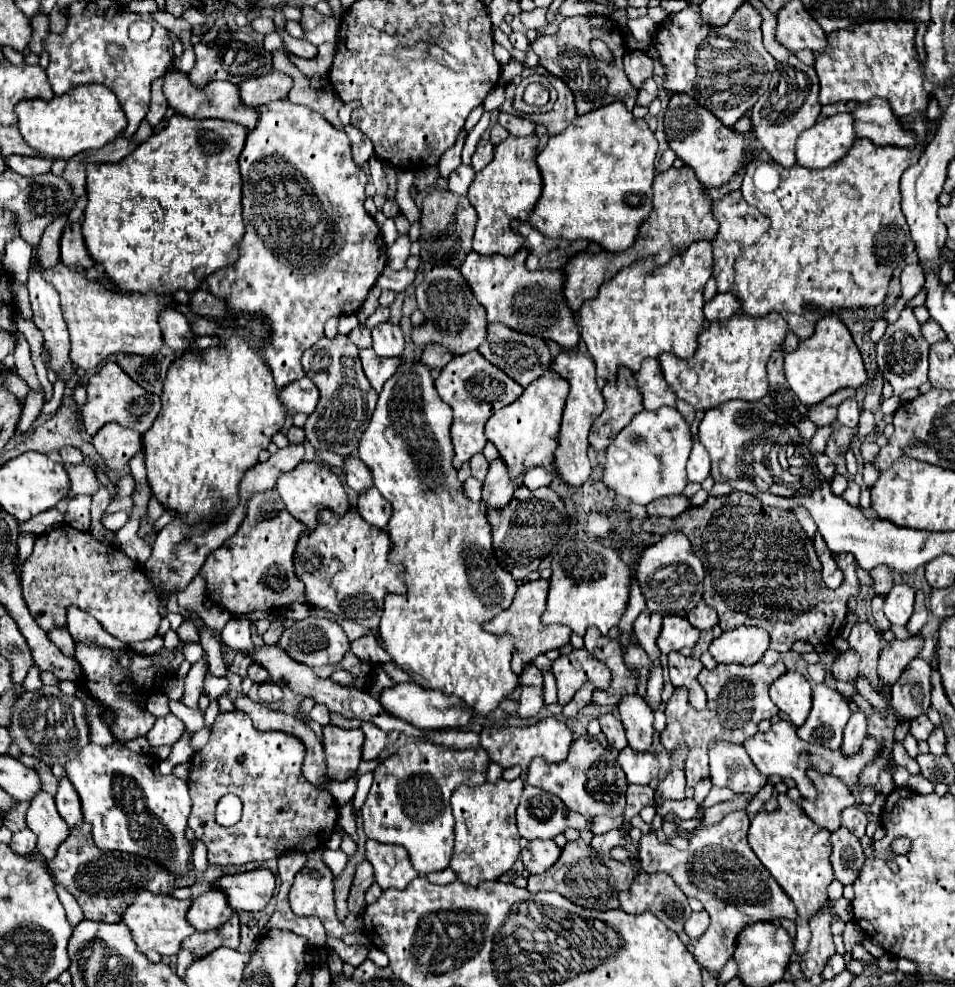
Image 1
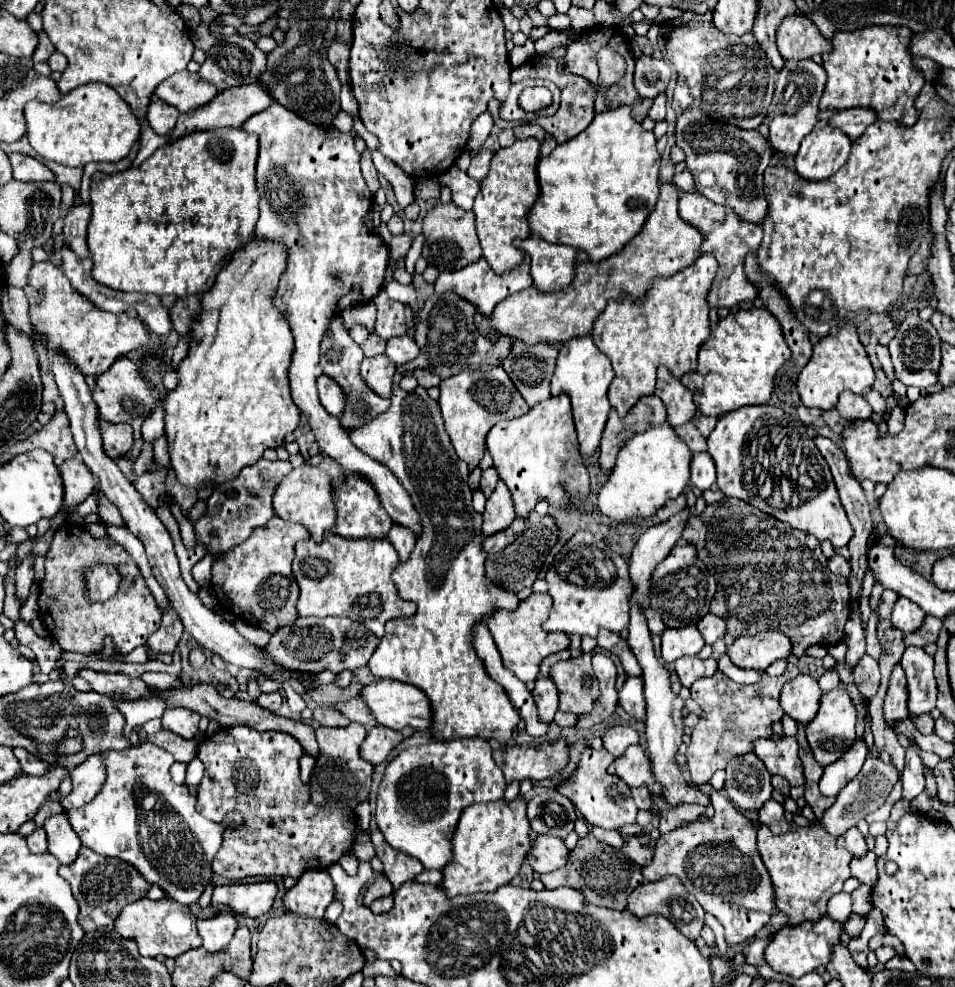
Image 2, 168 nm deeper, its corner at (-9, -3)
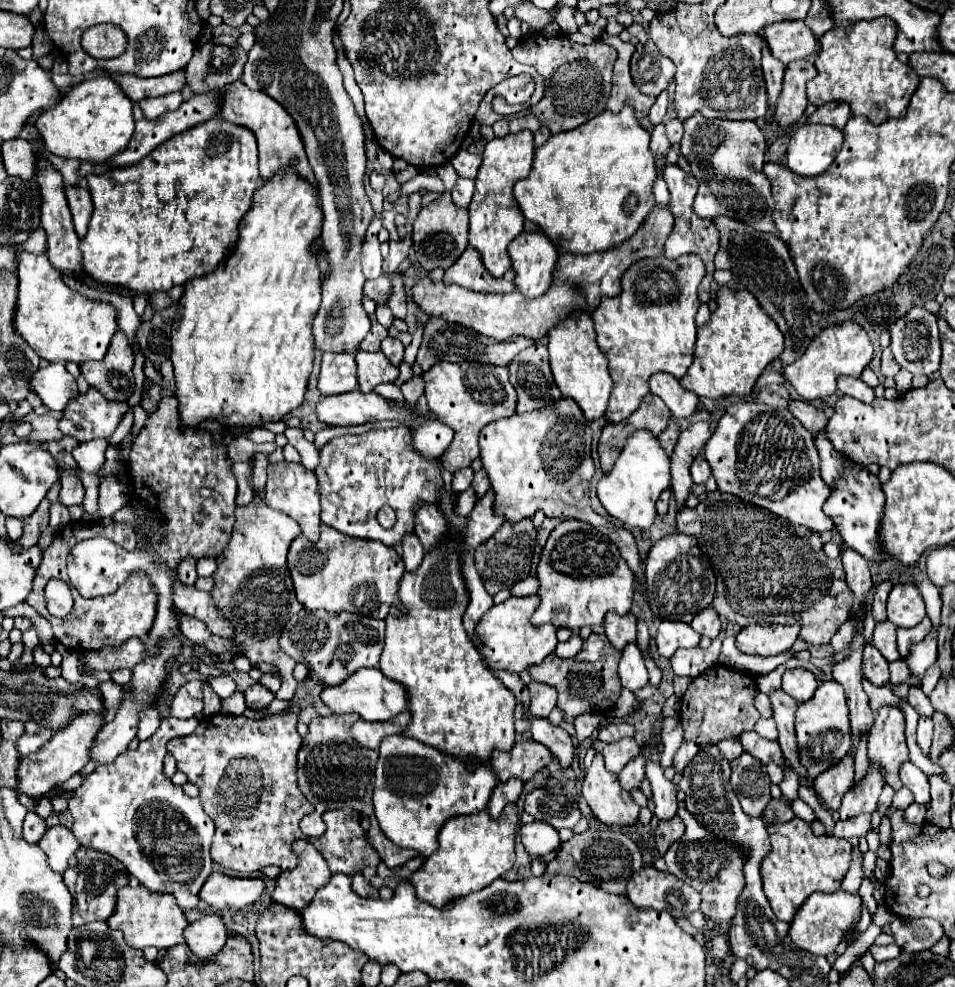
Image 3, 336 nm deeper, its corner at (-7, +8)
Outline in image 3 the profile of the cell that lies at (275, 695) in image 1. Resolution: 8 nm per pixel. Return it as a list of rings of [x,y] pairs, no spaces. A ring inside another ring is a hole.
[[[257,682],[257,684],[253,684],[251,688],[247,688],[247,690],[243,692],[243,696],[245,696],[247,706],[249,706],[249,708],[253,708],[253,710],[267,708],[267,706],[275,700],[275,694],[271,694],[271,692],[269,692],[265,686],[261,686],[259,682]]]

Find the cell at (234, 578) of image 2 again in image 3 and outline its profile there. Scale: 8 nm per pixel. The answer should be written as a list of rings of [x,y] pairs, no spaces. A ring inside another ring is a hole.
[[[259,496],[251,504],[237,508],[231,540],[217,558],[217,570],[213,574],[215,588],[211,592],[223,616],[233,622],[235,640],[245,648],[251,664],[277,664],[281,678],[289,680],[289,700],[297,690],[297,680],[293,678],[295,660],[279,654],[277,638],[289,616],[303,608],[295,598],[293,580],[287,570],[287,550],[297,534],[301,534],[297,522],[269,508]]]

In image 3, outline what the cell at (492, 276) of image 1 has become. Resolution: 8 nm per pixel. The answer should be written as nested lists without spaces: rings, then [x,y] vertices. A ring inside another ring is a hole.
[[[471,246],[463,252],[463,256],[455,264],[451,264],[449,270],[445,270],[443,282],[459,284],[473,292],[513,292],[515,290],[513,272],[507,270],[505,276],[501,276],[501,278],[491,276],[489,270],[481,264],[477,250]]]

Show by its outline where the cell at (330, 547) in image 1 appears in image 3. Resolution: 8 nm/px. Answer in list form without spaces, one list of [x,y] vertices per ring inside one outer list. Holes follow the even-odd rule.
[[[323,524],[317,542],[307,544],[305,536],[297,536],[291,542],[287,564],[297,600],[309,610],[327,610],[333,614],[347,610],[361,616],[385,618],[391,606],[401,604],[397,584],[405,572],[403,560],[395,548],[379,540],[357,540]]]

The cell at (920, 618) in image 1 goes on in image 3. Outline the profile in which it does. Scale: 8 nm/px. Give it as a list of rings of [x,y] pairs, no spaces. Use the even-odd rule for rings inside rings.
[[[929,616],[925,620],[921,620],[917,626],[913,628],[899,628],[897,630],[897,644],[899,644],[899,652],[901,652],[901,658],[909,654],[909,646],[915,644],[915,642],[921,642],[927,634],[931,632],[931,620]]]

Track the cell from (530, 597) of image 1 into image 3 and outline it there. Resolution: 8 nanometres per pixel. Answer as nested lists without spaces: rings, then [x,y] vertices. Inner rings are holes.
[[[511,596],[509,600],[485,612],[483,620],[477,626],[477,634],[481,638],[481,644],[485,644],[481,650],[481,656],[485,656],[485,662],[489,668],[511,670],[519,674],[531,664],[539,664],[547,654],[555,650],[557,646],[555,626],[553,624],[533,626],[529,620],[539,602],[541,602],[539,596]]]

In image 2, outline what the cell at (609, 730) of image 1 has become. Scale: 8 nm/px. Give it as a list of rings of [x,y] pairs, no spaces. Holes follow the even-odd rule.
[[[615,725],[607,729],[607,733],[603,735],[603,747],[613,757],[623,755],[629,745],[637,745],[637,743],[639,743],[639,733],[631,725]]]

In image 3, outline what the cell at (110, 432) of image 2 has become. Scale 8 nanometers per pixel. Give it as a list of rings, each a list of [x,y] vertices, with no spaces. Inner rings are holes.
[[[95,388],[69,402],[59,422],[65,436],[75,436],[79,442],[109,440],[119,422],[129,412],[125,402],[109,402]]]

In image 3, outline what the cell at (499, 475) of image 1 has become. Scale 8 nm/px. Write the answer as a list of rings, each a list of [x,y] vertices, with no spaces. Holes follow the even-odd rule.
[[[487,492],[485,498],[481,498],[475,504],[473,512],[469,514],[469,528],[467,528],[467,536],[465,536],[465,546],[471,550],[477,548],[487,538],[491,538],[503,522],[505,520],[501,520],[501,516],[493,516],[493,492]]]

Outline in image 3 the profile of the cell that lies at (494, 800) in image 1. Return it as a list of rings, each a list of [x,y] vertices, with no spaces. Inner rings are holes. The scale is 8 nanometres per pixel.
[[[507,804],[499,818],[491,818],[487,810],[449,818],[439,832],[439,850],[409,878],[417,896],[423,902],[443,908],[453,896],[465,896],[489,886],[495,878],[501,878],[515,864],[513,844],[519,826],[517,804]]]

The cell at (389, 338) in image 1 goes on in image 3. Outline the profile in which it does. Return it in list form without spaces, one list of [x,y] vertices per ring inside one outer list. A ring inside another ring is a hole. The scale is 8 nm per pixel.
[[[387,336],[383,342],[381,342],[381,352],[391,360],[391,364],[399,366],[399,362],[403,360],[403,354],[405,354],[405,346],[399,338],[393,338],[393,336]]]

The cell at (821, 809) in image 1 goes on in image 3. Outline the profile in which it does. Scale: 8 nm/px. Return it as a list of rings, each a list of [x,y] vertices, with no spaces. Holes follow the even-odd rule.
[[[777,690],[769,694],[771,706],[773,706],[773,718],[777,722],[779,730],[779,744],[787,758],[787,762],[795,768],[795,772],[805,778],[807,772],[801,768],[801,762],[797,758],[797,736],[795,736],[795,712],[797,712],[797,700],[787,696],[783,690]]]

